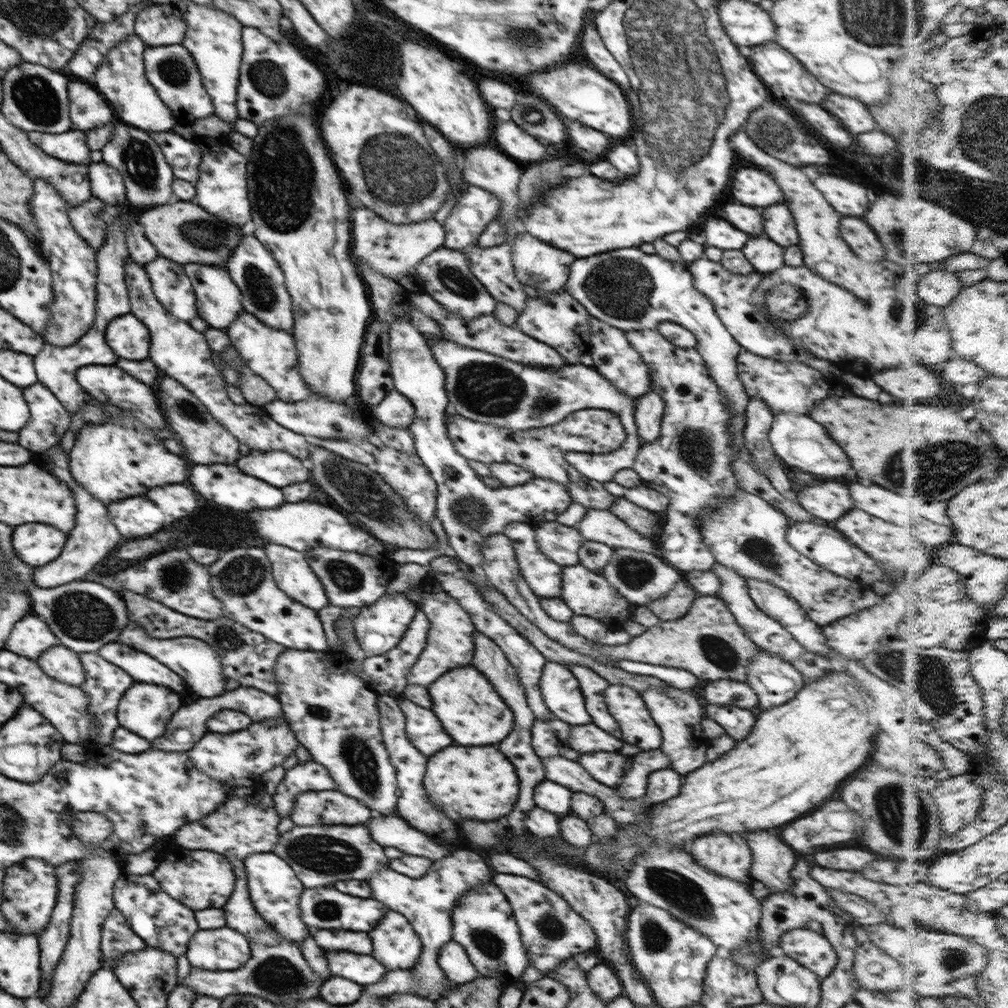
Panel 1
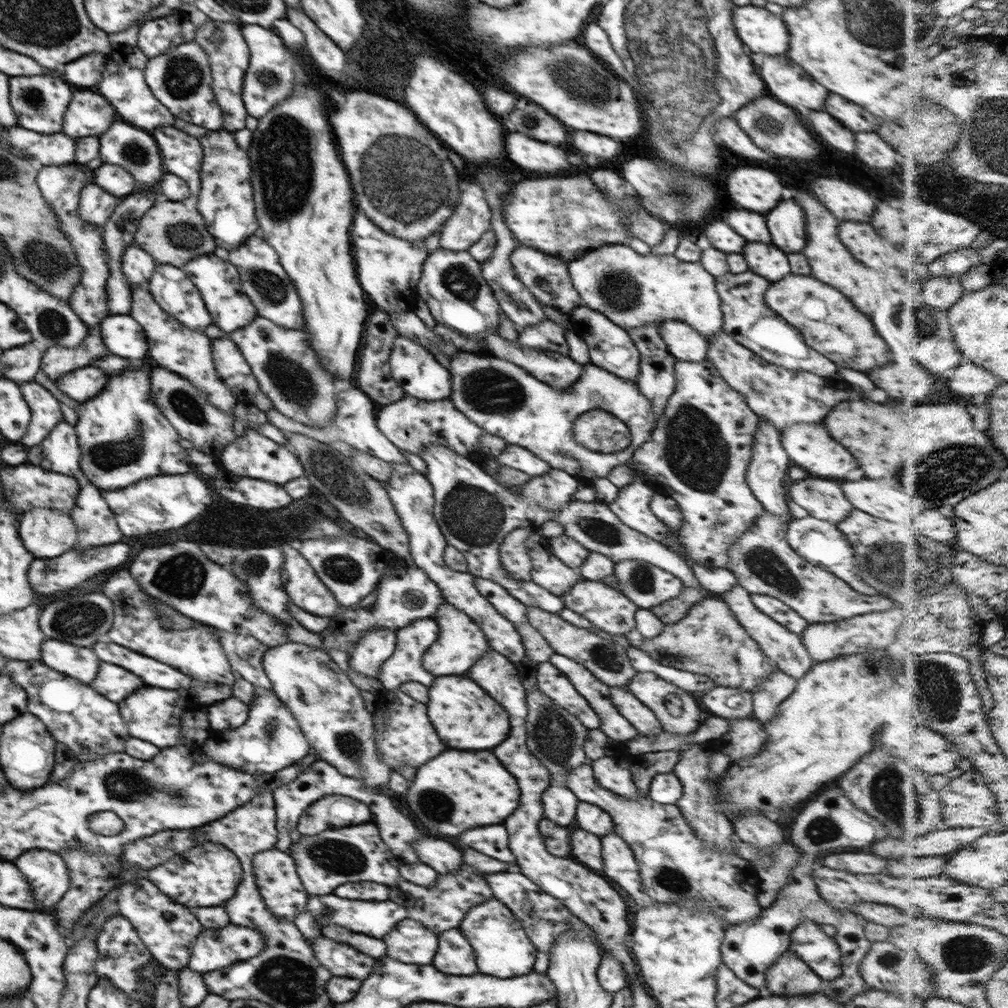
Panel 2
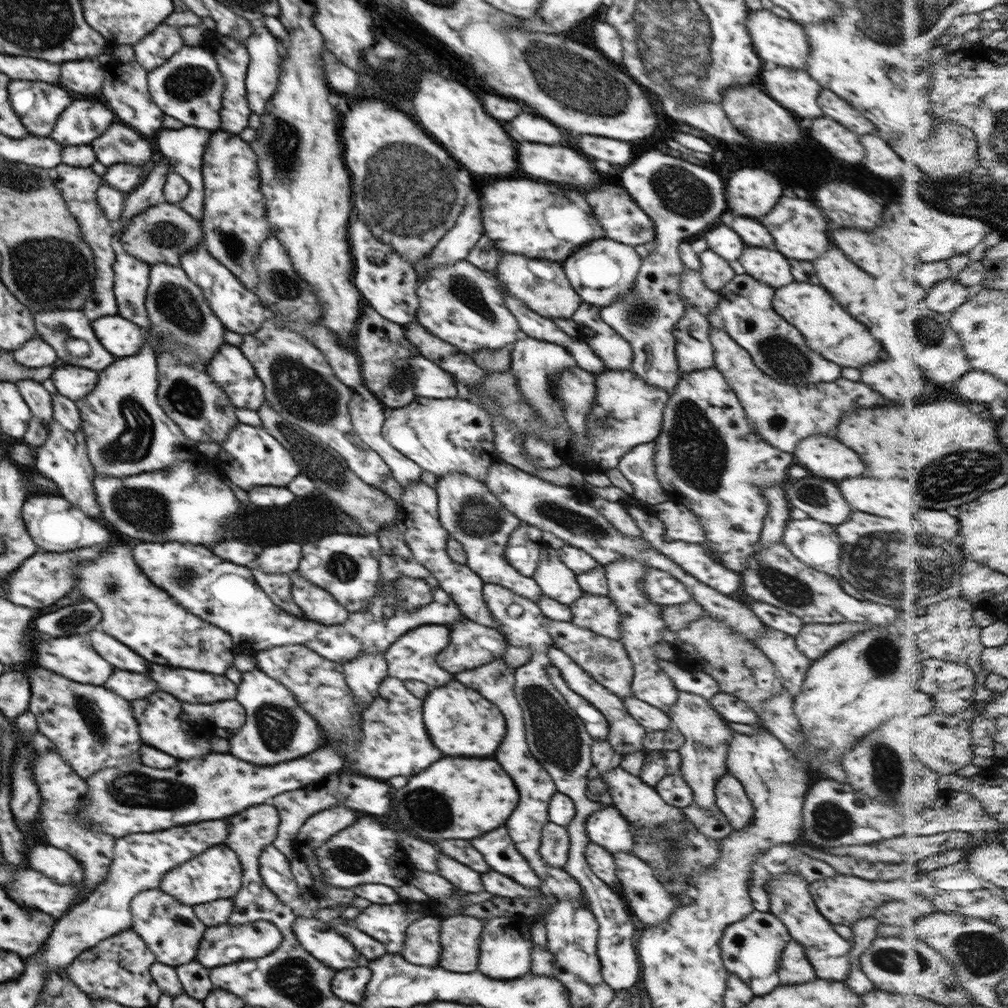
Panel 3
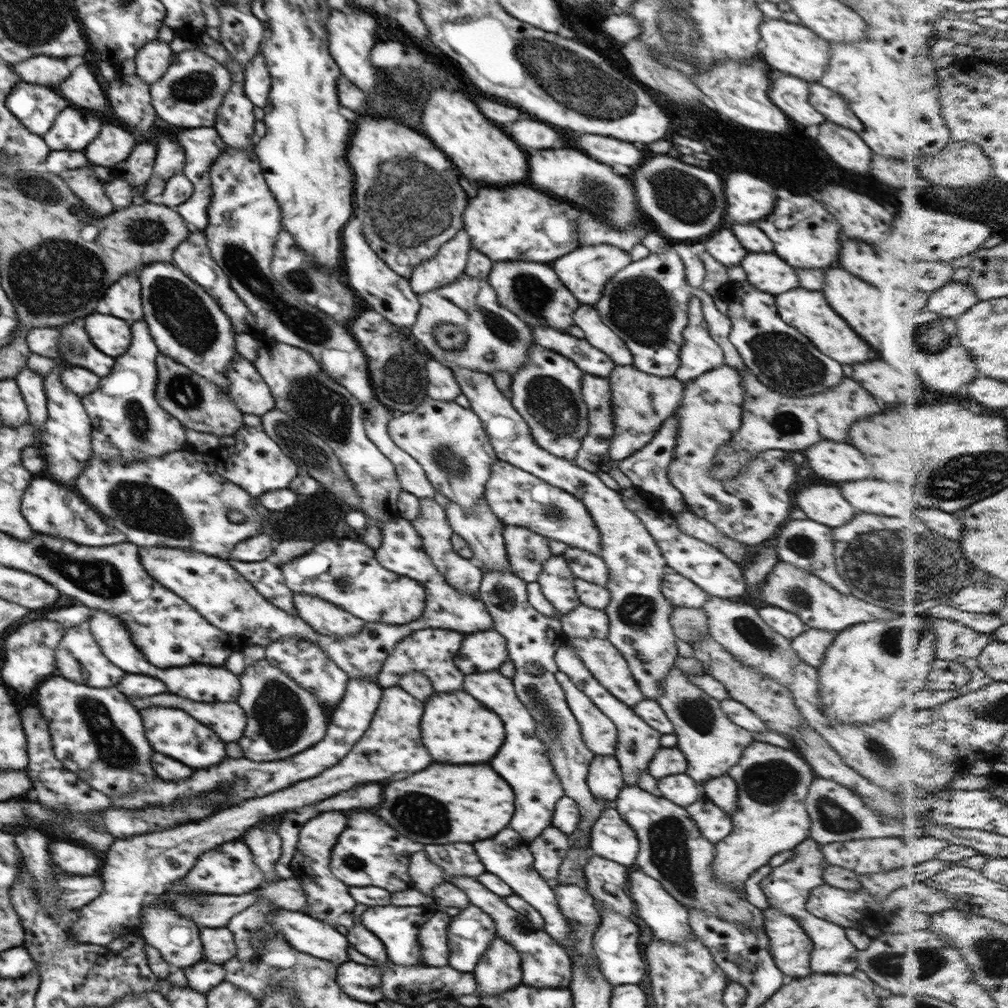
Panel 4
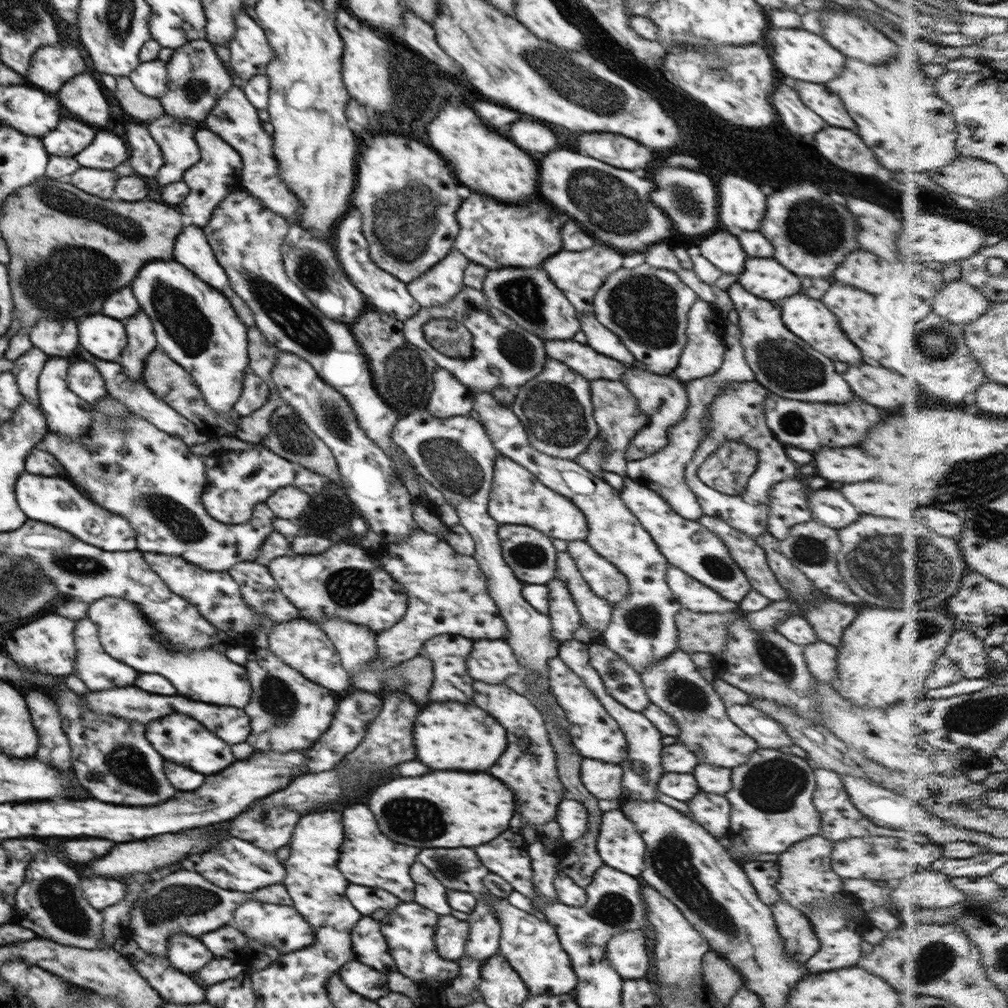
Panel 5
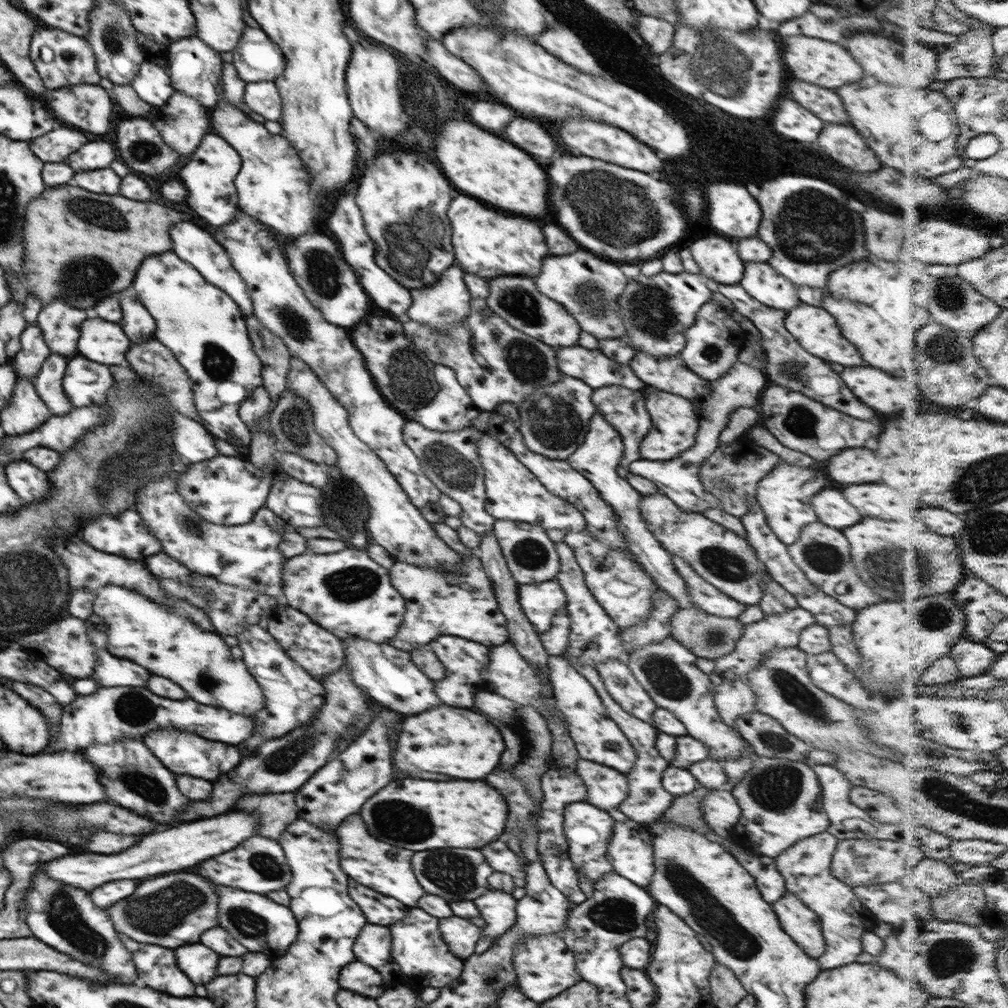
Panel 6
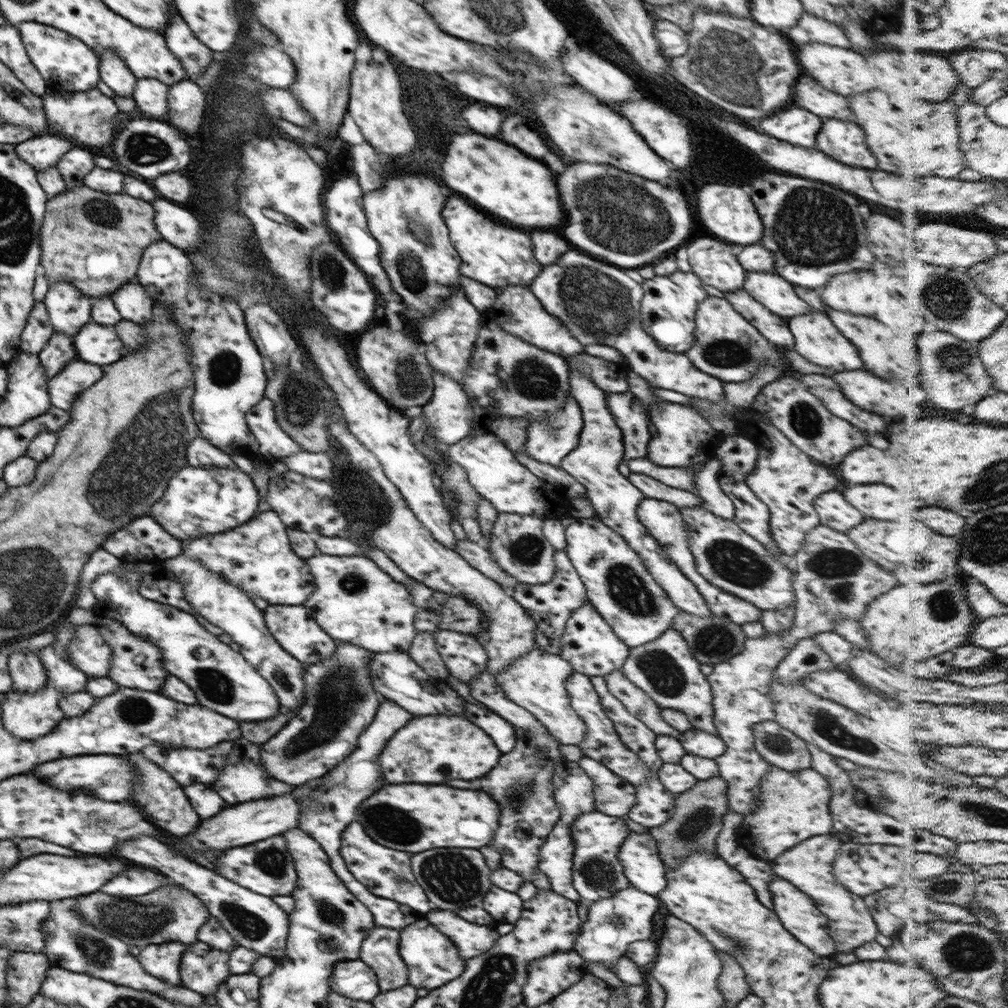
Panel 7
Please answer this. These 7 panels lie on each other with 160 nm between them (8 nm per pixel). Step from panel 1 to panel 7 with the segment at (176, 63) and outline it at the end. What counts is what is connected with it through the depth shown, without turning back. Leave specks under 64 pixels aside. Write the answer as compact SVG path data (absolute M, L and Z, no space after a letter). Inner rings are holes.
M179 14L169 18L165 26L166 46L178 58L186 76L191 81L196 80L211 65L212 49L200 42Z

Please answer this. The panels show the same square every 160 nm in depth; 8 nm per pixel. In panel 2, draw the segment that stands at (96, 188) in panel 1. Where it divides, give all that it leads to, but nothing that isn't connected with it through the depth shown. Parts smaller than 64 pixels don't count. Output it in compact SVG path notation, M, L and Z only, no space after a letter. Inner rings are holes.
M102 163L93 171L92 182L114 197L126 198L137 190L132 176L132 173L121 166Z

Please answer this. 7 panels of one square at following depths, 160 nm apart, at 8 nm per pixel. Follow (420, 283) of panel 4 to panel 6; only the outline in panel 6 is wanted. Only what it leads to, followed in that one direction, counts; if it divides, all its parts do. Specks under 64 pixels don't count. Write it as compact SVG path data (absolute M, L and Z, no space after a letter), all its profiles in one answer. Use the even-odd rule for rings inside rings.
M458 264L448 268L440 280L436 280L434 284L423 289L412 289L412 308L408 310L408 319L420 321L422 324L427 324L430 328L438 330L440 334L450 335L449 330L453 329L456 323L465 319L470 312L470 299L468 287L464 281L464 272L460 270Z

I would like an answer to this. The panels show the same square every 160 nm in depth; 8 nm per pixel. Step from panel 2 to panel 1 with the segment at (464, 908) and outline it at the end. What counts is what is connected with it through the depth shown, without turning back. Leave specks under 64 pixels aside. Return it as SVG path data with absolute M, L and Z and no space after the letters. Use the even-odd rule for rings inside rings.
M454 848L449 855L432 862L423 877L410 878L408 875L400 874L388 867L382 868L378 874L374 874L368 880L367 883L372 888L372 898L380 900L382 904L386 904L388 908L392 908L396 912L402 912L408 918L408 922L414 926L416 934L420 936L422 954L420 954L420 960L416 962L416 966L412 968L416 982L418 982L416 996L430 1000L430 994L444 988L446 976L438 966L438 952L452 938L452 909L463 892L488 882L490 878L492 878L492 870L488 868L488 864L482 856L478 856L472 850ZM468 860L474 860L474 866Z

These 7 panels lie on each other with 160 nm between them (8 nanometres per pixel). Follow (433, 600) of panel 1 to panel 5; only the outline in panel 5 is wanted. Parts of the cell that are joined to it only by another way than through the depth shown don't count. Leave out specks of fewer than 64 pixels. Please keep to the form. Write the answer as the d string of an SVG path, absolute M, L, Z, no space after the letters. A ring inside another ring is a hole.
M504 639L473 641L472 650L466 661L466 668L468 668L468 674L472 676L472 679L478 678L480 682L486 682L486 684L505 684L508 676L521 672L512 647Z

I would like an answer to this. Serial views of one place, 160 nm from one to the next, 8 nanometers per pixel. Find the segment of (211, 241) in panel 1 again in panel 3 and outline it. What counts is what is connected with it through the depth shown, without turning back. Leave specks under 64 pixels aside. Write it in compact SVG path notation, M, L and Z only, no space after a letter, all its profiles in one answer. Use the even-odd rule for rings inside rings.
M163 201L161 204L149 207L134 216L118 240L120 240L124 250L130 256L134 256L136 260L142 260L150 266L162 262L180 267L182 254L203 242L203 239L204 232L201 222L194 220L190 214L186 214L182 208L179 208L178 204Z

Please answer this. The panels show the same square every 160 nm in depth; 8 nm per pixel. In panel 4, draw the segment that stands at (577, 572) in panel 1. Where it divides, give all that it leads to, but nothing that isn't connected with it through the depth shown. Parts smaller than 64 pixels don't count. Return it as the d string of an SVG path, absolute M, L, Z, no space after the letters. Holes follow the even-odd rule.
M580 603L561 619L562 628L568 638L603 638L609 633L609 618L603 610Z

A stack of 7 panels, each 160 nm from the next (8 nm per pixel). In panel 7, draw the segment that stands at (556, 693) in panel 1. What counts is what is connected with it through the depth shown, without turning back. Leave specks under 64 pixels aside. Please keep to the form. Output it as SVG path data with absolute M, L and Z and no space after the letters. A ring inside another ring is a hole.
M573 671L572 676L566 679L566 691L568 691L568 697L570 697L572 709L576 711L585 724L586 738L578 744L583 756L601 762L614 774L625 778L626 781L631 782L635 787L642 784L649 775L649 768L636 753L629 750L621 742L612 720L604 713L600 697L595 692L591 680L584 674Z

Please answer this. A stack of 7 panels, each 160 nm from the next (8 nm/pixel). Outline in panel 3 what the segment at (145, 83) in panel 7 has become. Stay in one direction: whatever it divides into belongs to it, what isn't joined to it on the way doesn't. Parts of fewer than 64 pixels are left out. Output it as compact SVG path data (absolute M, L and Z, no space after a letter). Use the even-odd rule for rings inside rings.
M164 22L142 37L133 49L140 66L151 71L162 66L171 56L174 56L182 45L184 41L181 28Z

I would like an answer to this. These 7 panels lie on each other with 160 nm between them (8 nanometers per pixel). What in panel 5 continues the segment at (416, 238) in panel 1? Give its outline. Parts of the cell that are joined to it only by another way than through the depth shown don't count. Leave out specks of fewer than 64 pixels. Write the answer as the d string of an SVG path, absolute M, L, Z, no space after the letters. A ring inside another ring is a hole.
M348 210L346 218L337 222L338 228L334 230L336 232L336 250L337 260L348 278L364 296L366 300L380 312L384 314L390 314L392 318L404 322L408 320L412 315L415 315L422 306L419 302L409 293L407 284L404 281L398 280L394 275L381 270L369 256L369 244L366 238L363 236L362 231L362 218L360 218L360 212L358 210Z

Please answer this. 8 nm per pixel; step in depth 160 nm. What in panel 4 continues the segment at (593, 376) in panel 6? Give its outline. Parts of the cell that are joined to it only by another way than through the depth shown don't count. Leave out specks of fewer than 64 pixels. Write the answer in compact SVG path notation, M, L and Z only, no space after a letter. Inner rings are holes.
M536 325L531 332L535 345L569 358L584 373L607 378L616 366L607 354L592 348L586 340L574 338L548 325Z

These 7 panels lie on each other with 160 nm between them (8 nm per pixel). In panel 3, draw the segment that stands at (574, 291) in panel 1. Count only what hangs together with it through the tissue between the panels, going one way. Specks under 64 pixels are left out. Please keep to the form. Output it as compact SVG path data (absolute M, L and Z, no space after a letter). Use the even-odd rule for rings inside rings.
M602 238L590 242L586 248L578 250L572 258L568 258L561 265L572 288L584 303L604 307L610 306L619 296L631 290L642 262L642 258L634 251L633 246ZM684 270L680 281L680 292L687 307L688 304L695 306L698 312L707 318L711 310L717 308L719 303L717 291L710 290L702 280L700 272L694 272L694 270Z

